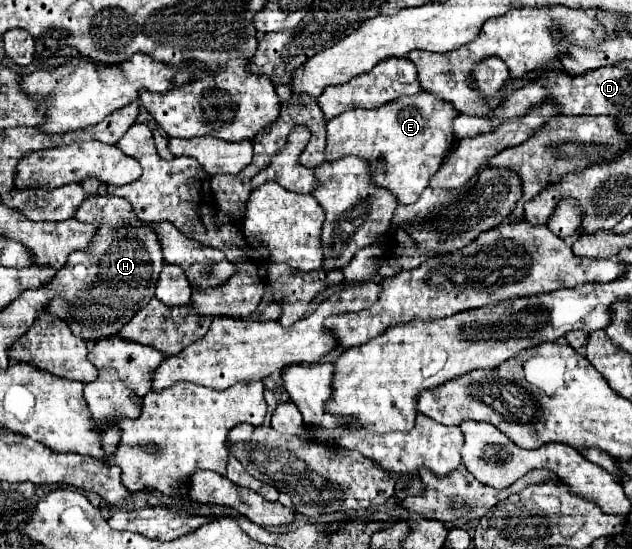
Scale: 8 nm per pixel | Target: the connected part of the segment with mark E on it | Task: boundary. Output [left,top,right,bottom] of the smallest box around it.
[325,92,459,204]

